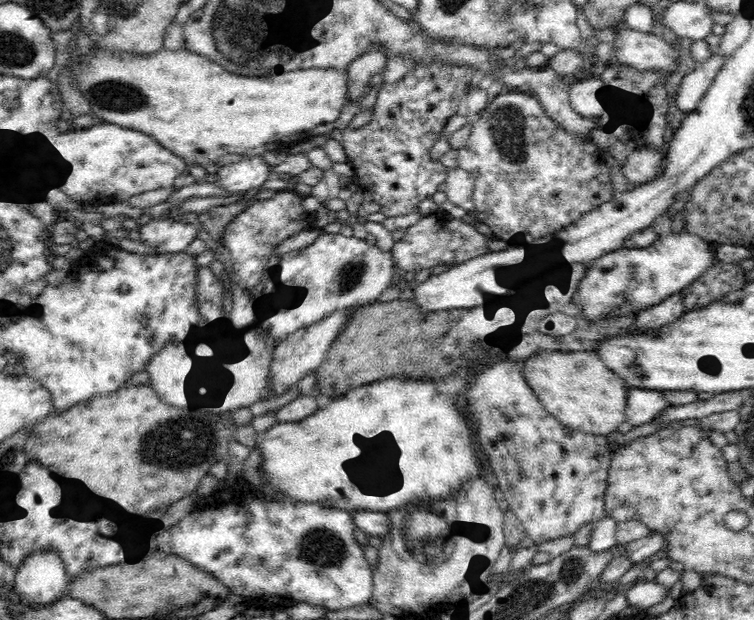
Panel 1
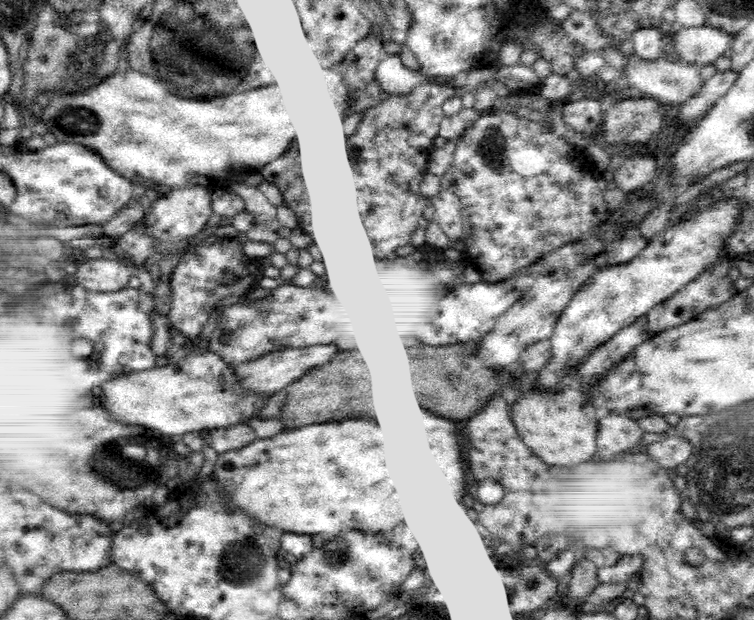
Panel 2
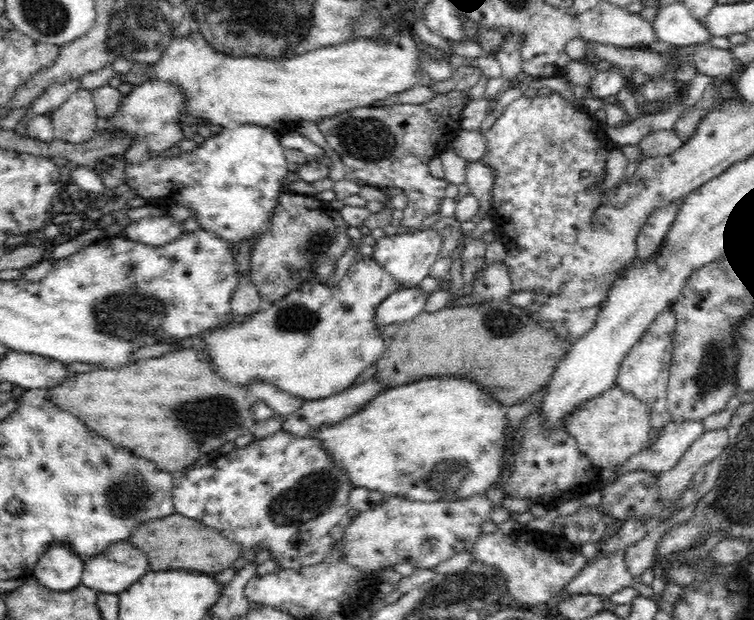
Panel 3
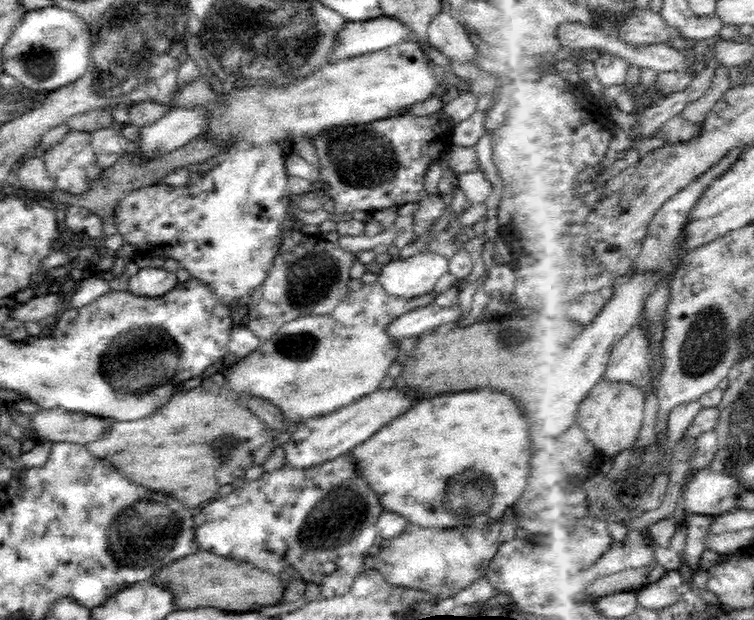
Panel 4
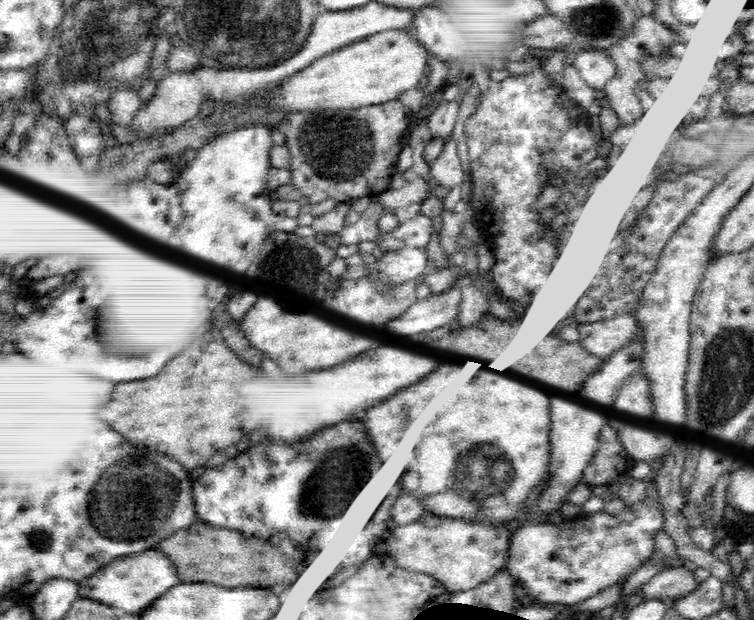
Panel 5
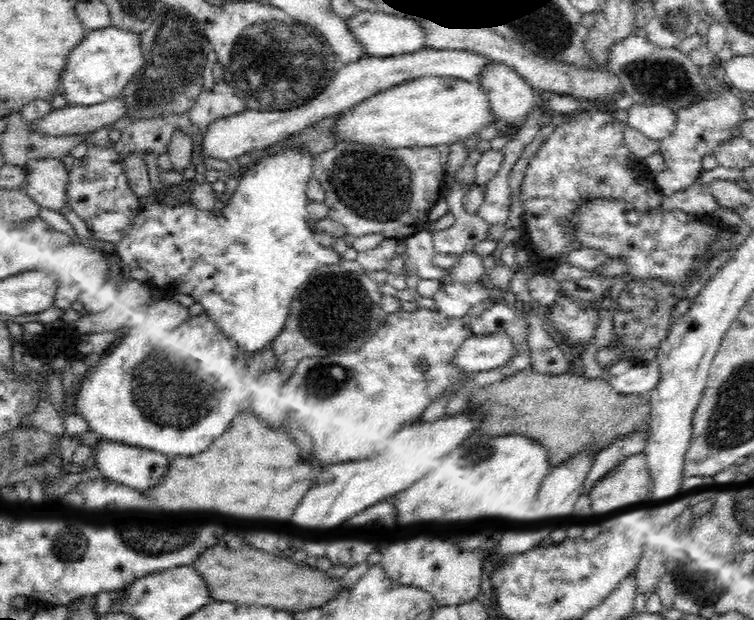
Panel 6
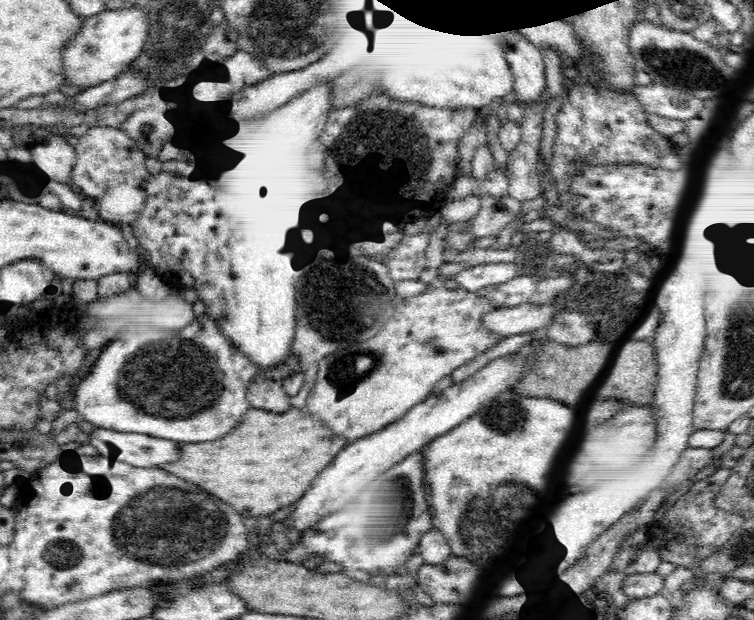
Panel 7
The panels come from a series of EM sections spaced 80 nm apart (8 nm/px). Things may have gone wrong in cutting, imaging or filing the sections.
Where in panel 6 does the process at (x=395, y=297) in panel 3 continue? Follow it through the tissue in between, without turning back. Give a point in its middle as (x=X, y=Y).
(x=480, y=354)

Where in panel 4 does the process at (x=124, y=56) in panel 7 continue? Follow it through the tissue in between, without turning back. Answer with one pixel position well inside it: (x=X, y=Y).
(x=50, y=49)

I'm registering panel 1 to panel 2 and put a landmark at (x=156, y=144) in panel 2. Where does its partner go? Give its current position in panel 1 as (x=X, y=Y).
(x=213, y=116)

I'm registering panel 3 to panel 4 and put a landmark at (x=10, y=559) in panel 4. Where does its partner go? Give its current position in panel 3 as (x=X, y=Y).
(x=3, y=509)

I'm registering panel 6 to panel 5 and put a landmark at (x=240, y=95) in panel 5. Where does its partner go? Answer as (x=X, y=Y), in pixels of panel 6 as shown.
(x=275, y=136)

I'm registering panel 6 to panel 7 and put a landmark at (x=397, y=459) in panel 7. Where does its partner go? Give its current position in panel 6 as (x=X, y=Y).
(x=384, y=493)

